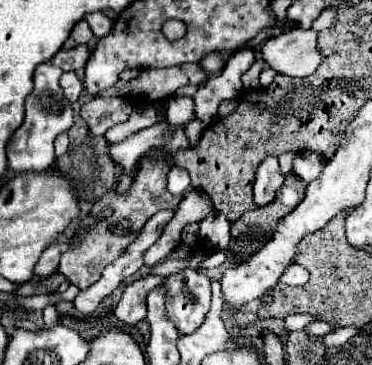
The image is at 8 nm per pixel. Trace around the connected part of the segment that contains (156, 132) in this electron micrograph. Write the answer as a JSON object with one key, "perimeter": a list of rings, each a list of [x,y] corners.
{"perimeter":[[[164,121],[156,123],[156,125],[148,127],[148,129],[142,129],[142,131],[134,133],[134,135],[130,135],[122,143],[108,145],[108,153],[114,159],[114,163],[118,163],[124,171],[132,171],[138,165],[140,157],[144,153],[148,153],[150,149],[163,148],[168,155],[174,155],[178,149],[188,147],[184,127],[178,127],[172,137],[164,135],[166,129],[168,129],[168,125]]]}

